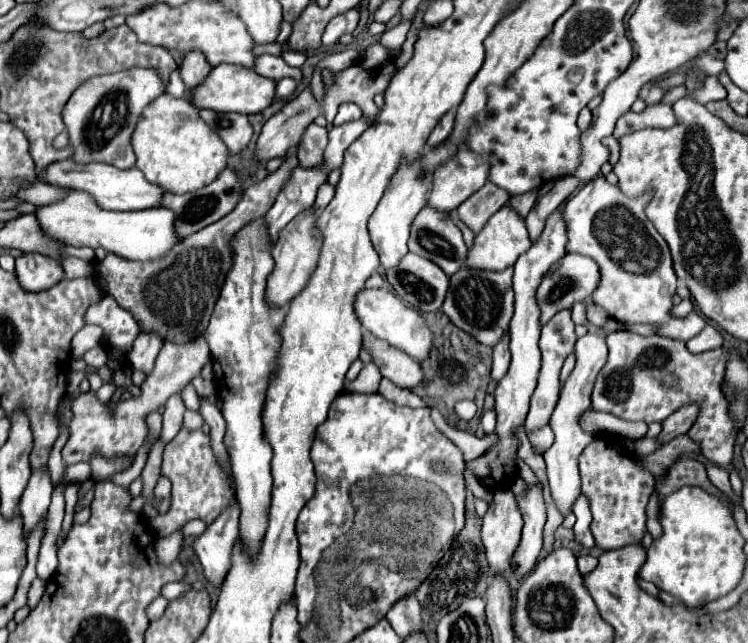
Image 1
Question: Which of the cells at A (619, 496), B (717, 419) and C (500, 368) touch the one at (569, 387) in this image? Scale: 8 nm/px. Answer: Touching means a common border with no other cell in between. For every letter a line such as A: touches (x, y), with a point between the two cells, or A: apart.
A: touches (578, 465)
B: touches (599, 370)
C: apart

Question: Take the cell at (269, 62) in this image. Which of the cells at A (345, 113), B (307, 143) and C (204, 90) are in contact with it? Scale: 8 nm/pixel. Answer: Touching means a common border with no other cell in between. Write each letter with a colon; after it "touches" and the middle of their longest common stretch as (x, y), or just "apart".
A: apart
B: apart
C: touches (264, 77)

